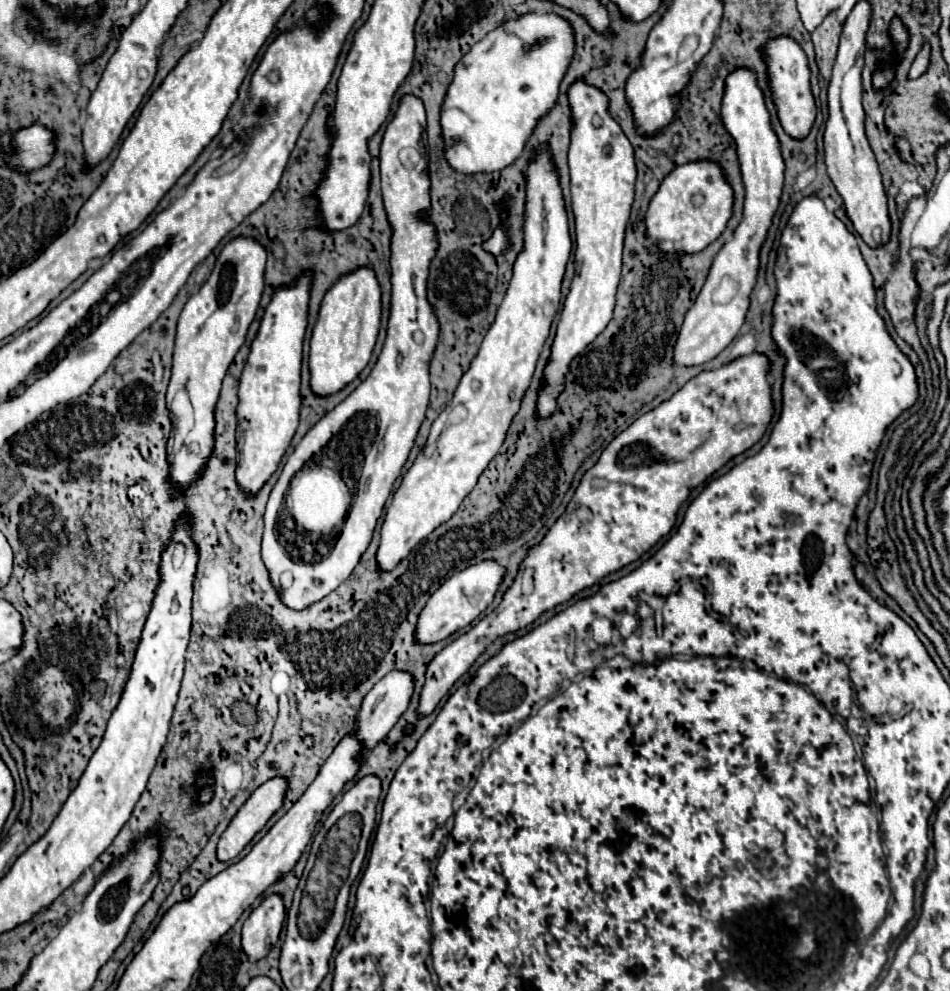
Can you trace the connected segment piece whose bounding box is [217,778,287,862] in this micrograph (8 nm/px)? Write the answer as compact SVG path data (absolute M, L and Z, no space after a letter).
M271 778L249 796L249 800L239 808L219 838L217 858L221 862L233 860L253 840L253 836L267 824L267 820L283 806L285 790L285 778Z

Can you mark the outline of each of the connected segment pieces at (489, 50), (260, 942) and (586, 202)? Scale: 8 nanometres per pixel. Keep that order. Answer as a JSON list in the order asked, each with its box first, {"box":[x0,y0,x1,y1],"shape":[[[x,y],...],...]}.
[{"box":[441,14,575,174],"shape":[[[525,14],[517,20],[505,22],[503,26],[495,28],[493,32],[489,32],[481,42],[477,42],[457,64],[455,68],[455,76],[453,82],[449,86],[447,98],[441,106],[441,128],[443,128],[443,136],[445,136],[445,156],[451,162],[451,166],[455,170],[463,170],[465,174],[475,174],[475,172],[497,172],[503,170],[505,166],[509,166],[523,150],[527,138],[531,136],[531,130],[535,128],[537,120],[547,114],[551,110],[551,106],[555,106],[555,98],[559,94],[559,82],[563,80],[563,70],[567,70],[567,62],[571,62],[571,56],[575,52],[575,38],[573,38],[573,30],[571,24],[565,18],[559,18],[557,14]]]},{"box":[241,894,285,962],"shape":[[[273,894],[265,898],[245,920],[241,946],[251,962],[257,962],[269,954],[269,950],[277,944],[281,928],[285,920],[283,900]]]},{"box":[537,78,635,418],"shape":[[[577,78],[569,90],[567,100],[571,106],[571,144],[569,144],[569,170],[571,170],[571,198],[575,214],[575,278],[571,292],[565,300],[557,336],[551,348],[551,362],[545,366],[545,386],[539,392],[537,414],[547,418],[557,408],[559,390],[569,362],[585,350],[609,324],[615,306],[615,292],[621,274],[621,252],[625,224],[635,192],[635,154],[633,146],[623,134],[621,126],[609,114],[609,98],[597,86]]]}]

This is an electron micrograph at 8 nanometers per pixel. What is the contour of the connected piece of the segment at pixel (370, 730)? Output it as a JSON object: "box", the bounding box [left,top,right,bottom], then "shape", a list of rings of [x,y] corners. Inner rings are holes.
{"box":[355,670,415,752],"shape":[[[393,670],[391,674],[387,674],[383,680],[379,680],[373,686],[371,694],[367,694],[367,698],[363,700],[363,706],[359,712],[359,722],[355,726],[359,740],[365,744],[365,752],[369,748],[375,748],[375,744],[379,740],[383,740],[387,736],[387,732],[397,724],[399,716],[407,710],[407,706],[411,702],[413,690],[415,690],[415,678],[413,678],[413,674],[403,672],[403,670]]]}

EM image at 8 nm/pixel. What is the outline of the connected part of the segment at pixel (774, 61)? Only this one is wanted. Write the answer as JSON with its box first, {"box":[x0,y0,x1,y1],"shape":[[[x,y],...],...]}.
{"box":[759,36,817,140],"shape":[[[791,36],[771,38],[763,44],[763,48],[759,52],[767,64],[767,82],[769,82],[769,90],[771,90],[771,100],[777,108],[779,122],[791,138],[803,140],[811,132],[811,126],[817,116],[815,98],[811,92],[811,84],[809,84],[811,68],[807,62],[807,54]]]}

